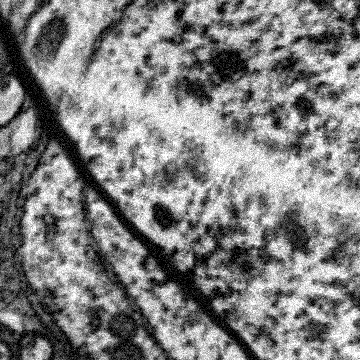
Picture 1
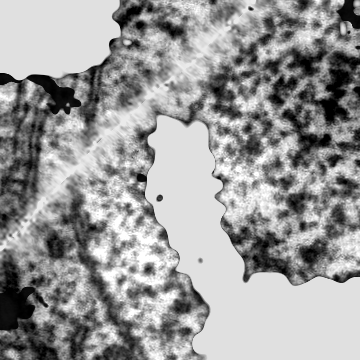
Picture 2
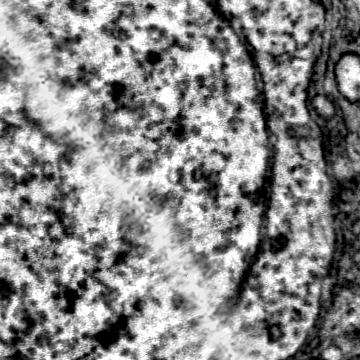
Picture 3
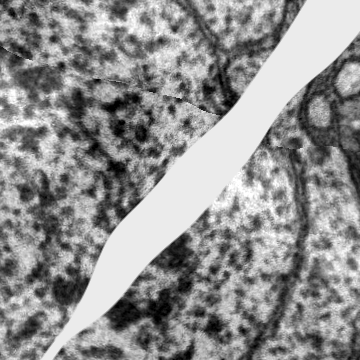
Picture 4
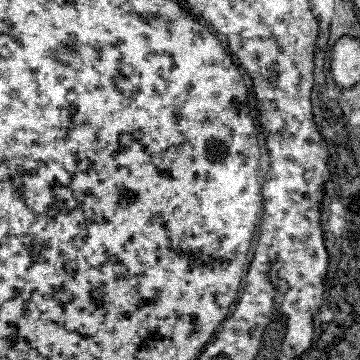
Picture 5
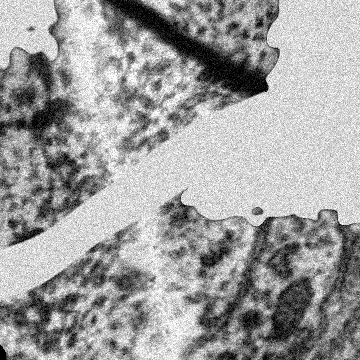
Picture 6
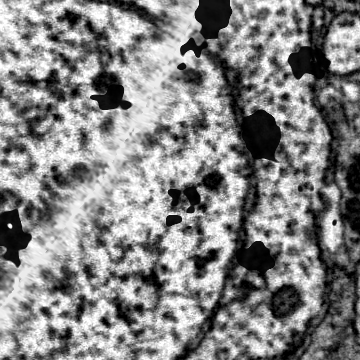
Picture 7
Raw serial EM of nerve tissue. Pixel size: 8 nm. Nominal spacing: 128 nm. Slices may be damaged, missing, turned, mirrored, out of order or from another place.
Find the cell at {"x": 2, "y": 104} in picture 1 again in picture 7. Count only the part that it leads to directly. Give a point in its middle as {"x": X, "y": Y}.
{"x": 348, "y": 44}

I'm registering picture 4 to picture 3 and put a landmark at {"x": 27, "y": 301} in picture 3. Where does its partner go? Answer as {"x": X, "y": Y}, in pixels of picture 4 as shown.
{"x": 34, "y": 297}

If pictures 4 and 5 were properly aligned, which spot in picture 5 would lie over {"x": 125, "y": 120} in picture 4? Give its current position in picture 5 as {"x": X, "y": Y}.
{"x": 119, "y": 122}

